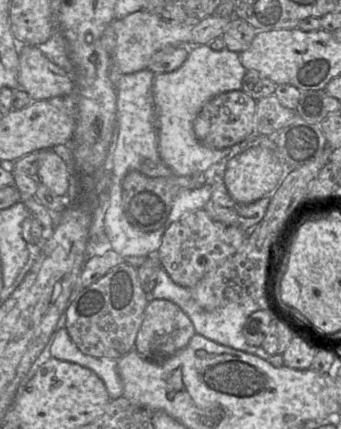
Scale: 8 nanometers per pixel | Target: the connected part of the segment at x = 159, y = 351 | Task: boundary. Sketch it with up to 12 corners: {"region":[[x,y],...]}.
{"region":[[150,299],[134,349],[162,360],[195,334],[177,304]]}

